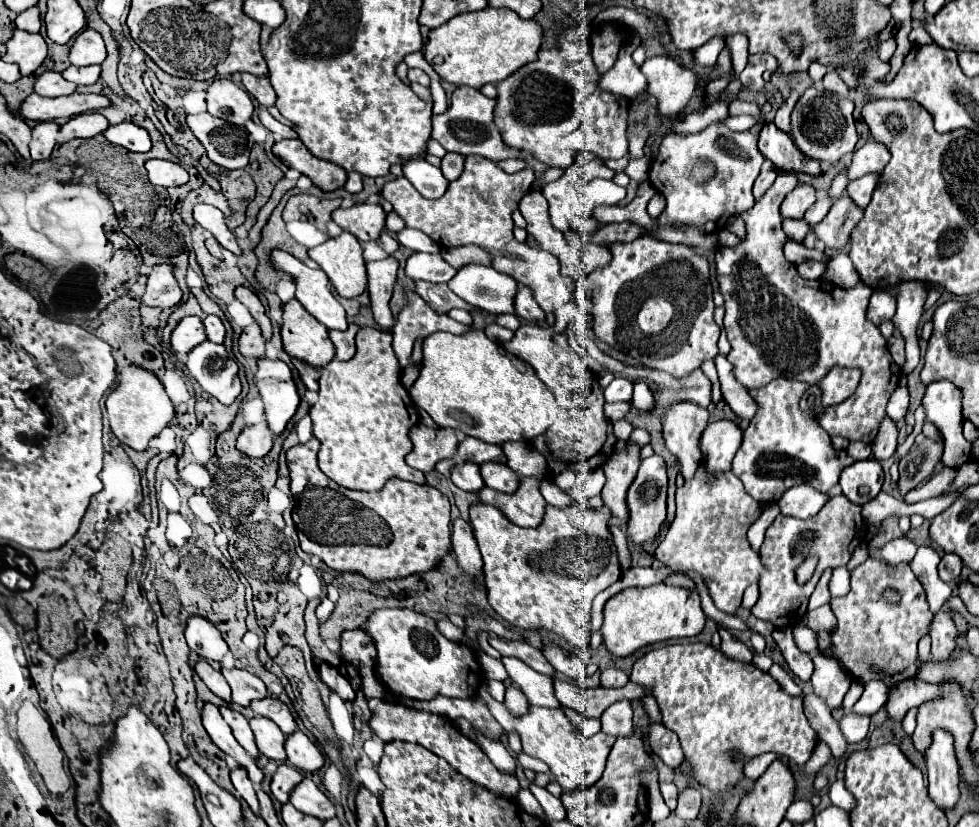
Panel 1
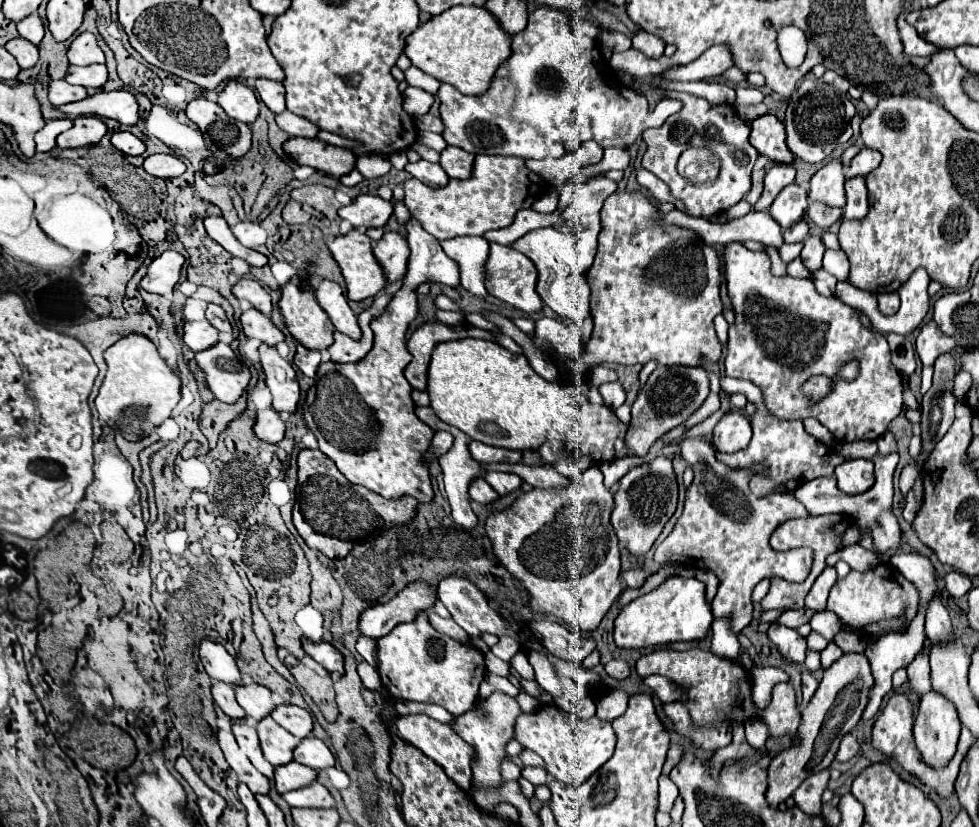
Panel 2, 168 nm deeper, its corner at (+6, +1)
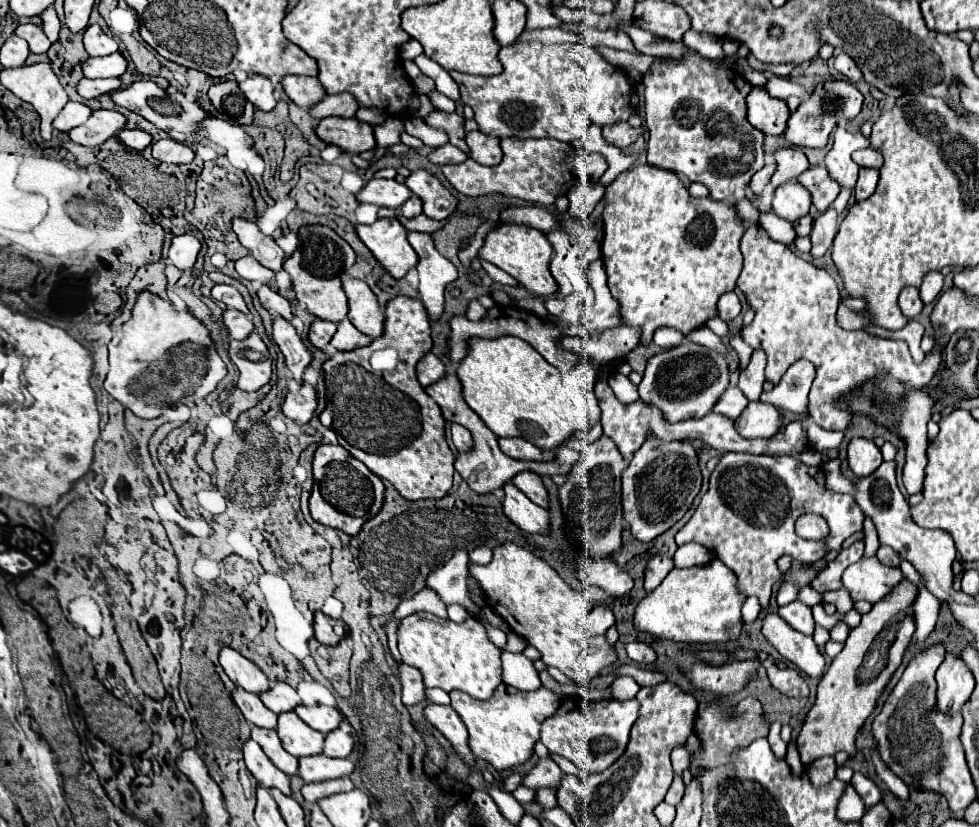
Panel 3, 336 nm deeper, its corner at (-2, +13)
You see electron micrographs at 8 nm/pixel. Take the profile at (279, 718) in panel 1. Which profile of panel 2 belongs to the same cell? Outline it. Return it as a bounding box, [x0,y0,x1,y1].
[271,705,313,739]

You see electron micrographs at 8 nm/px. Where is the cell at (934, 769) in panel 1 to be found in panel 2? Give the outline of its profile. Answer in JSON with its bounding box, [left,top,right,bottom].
[915,689,961,767]

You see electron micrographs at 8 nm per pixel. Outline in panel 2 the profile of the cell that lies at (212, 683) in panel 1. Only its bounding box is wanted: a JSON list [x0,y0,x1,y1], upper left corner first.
[211,681,247,721]

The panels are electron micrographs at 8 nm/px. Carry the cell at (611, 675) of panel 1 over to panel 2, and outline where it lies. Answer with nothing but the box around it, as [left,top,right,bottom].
[605,659,631,679]

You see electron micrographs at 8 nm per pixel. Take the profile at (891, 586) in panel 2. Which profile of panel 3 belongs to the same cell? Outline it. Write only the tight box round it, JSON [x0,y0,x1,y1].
[843,557,903,603]

